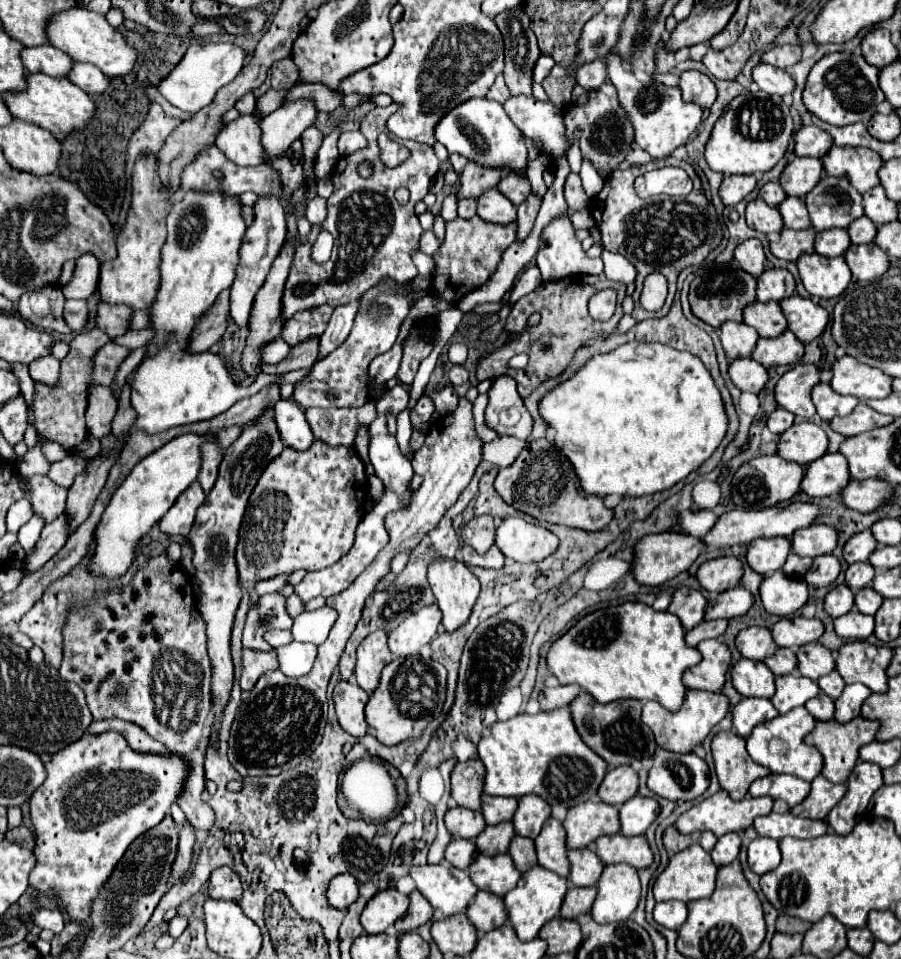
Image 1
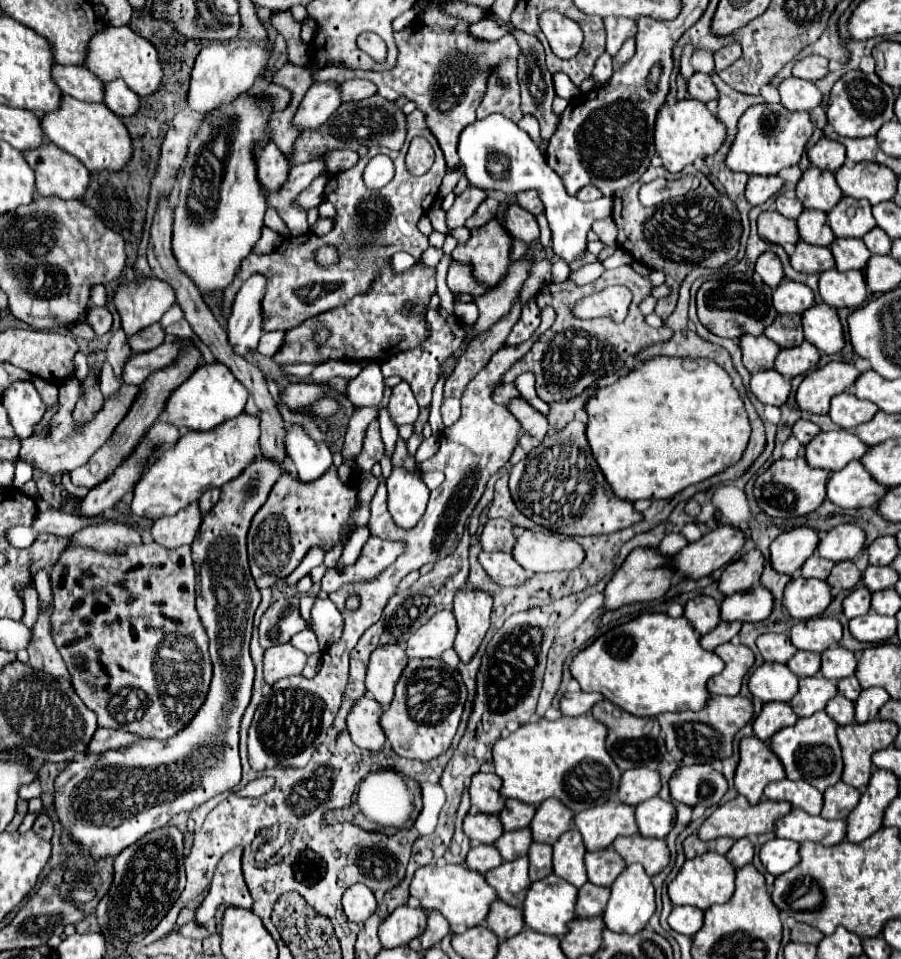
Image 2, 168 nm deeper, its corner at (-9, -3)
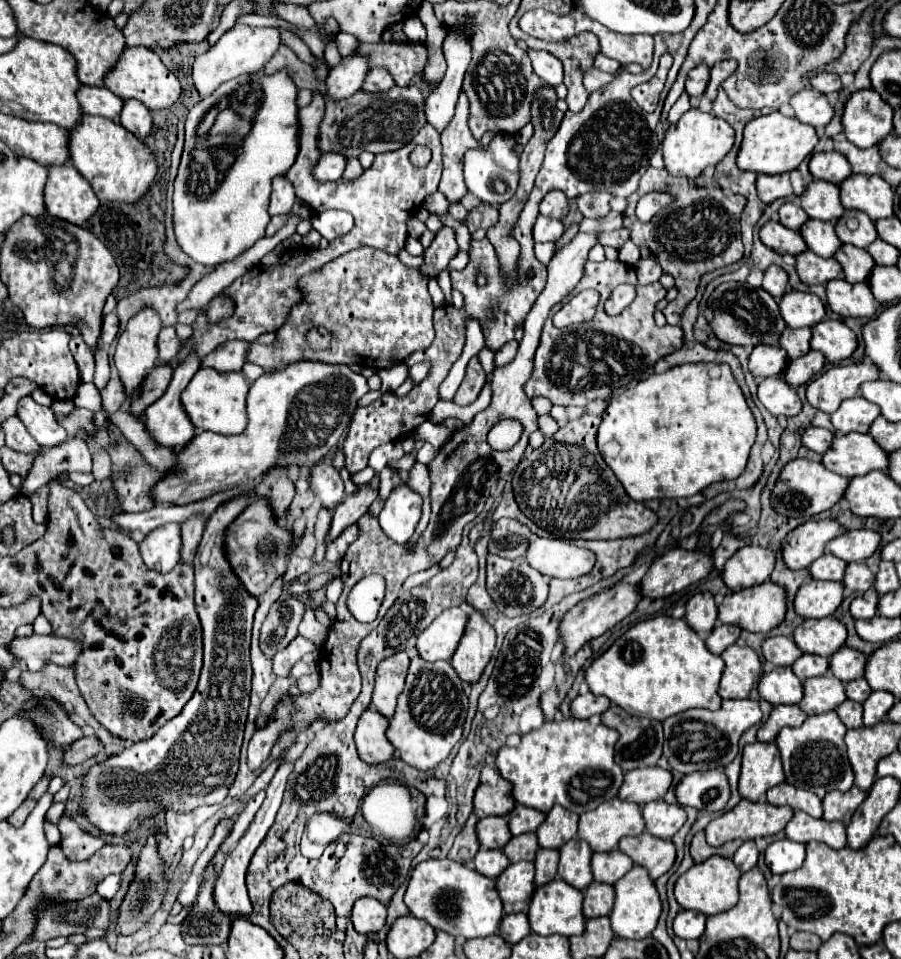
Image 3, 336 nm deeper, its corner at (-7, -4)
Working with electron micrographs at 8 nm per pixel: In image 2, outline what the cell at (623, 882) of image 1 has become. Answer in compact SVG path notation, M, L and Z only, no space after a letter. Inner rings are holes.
M639 863L629 865L611 885L611 897L603 913L605 927L615 933L637 933L647 925L653 913L655 913L655 889L651 885L651 879L645 873L643 865Z

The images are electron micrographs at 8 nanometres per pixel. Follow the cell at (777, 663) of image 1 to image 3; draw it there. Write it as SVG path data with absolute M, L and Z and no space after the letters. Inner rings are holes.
M803 654L791 668L801 680L807 680L813 676L823 676L829 672L829 658L815 656L815 654Z

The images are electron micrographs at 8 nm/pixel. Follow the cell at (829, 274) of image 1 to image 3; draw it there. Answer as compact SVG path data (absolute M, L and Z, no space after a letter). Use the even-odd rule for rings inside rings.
M841 278L827 282L827 302L843 318L873 318L877 312L877 302L867 284L849 284Z

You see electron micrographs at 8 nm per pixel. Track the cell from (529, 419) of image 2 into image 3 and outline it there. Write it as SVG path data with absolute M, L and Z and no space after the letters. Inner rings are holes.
M539 416L539 428L545 434L545 438L551 438L559 430L557 422L551 416Z

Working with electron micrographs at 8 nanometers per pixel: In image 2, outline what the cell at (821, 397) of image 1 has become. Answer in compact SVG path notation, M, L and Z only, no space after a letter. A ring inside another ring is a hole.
M839 393L831 401L829 417L841 429L855 429L857 425L867 423L877 411L877 405L871 401L861 401L851 393Z

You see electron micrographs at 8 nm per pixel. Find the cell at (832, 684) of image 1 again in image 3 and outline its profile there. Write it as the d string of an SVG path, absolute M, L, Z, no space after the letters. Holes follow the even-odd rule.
M857 678L853 682L847 682L845 688L847 688L847 698L853 702L859 702L859 704L865 702L867 696L871 694L871 686L867 684L865 678Z

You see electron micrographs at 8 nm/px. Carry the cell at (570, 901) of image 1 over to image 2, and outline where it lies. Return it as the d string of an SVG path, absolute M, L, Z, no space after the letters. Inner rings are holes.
M585 883L585 885L579 889L575 913L577 913L577 917L581 917L581 919L603 915L607 901L609 901L609 889L607 889L607 887L597 887L597 885L593 885L593 883Z

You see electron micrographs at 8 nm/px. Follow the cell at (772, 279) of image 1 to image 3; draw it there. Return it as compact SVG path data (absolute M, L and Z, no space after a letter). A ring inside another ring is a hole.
M787 292L779 304L783 320L791 328L805 328L815 326L819 320L825 318L825 306L815 294L805 292Z

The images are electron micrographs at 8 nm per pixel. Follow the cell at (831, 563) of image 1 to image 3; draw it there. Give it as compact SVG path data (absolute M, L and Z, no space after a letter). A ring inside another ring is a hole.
M859 562L859 564L847 564L847 572L843 578L843 586L849 592L867 592L875 582L875 574L867 568L867 564Z

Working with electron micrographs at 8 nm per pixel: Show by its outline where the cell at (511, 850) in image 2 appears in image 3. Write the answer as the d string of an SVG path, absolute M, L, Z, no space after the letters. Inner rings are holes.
M535 834L513 836L511 842L503 848L505 856L507 856L511 862L521 862L521 860L533 862L537 850L539 850L539 844L537 844L537 836L535 836Z

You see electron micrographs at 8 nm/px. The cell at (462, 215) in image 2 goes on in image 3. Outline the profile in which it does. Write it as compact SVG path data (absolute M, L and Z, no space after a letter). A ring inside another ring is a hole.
M443 228L437 232L435 240L423 254L423 268L419 272L427 278L437 278L439 272L447 270L449 260L457 254L457 242L455 242L455 232L451 228Z

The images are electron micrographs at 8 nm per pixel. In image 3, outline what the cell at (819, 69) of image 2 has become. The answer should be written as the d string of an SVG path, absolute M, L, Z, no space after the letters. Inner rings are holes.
M819 72L817 76L811 78L811 86L815 90L819 90L821 94L831 94L831 92L839 92L843 88L841 80L837 74L829 74L829 72Z

